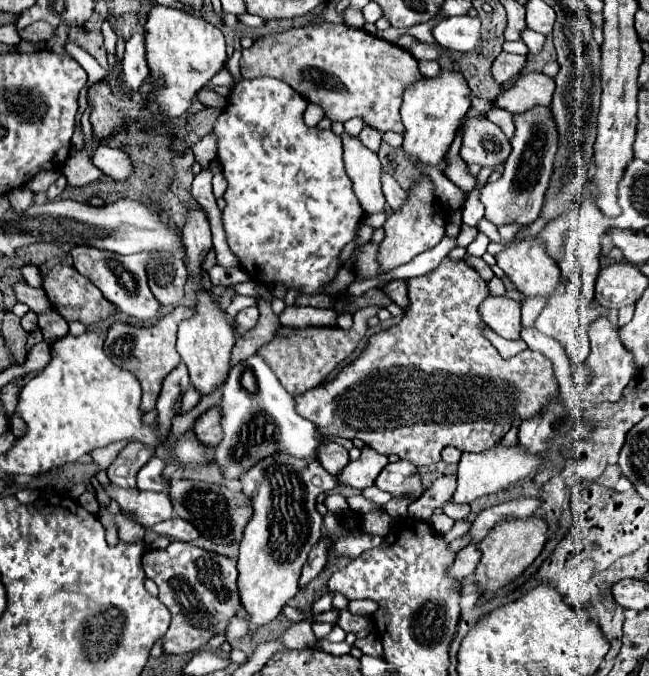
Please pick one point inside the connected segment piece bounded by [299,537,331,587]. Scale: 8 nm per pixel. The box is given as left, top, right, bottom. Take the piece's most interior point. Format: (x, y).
(317, 560)

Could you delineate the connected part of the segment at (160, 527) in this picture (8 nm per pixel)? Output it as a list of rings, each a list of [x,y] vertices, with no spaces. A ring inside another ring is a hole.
[[[173,517],[169,521],[153,525],[153,531],[159,535],[167,535],[175,541],[195,541],[199,537],[197,529],[189,521],[179,519],[179,517]]]

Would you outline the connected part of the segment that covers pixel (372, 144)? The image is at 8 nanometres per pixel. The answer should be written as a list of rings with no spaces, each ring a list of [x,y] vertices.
[[[367,125],[361,129],[359,139],[365,147],[369,147],[371,151],[379,151],[379,143],[381,143],[381,133],[377,133],[377,129],[369,129]]]

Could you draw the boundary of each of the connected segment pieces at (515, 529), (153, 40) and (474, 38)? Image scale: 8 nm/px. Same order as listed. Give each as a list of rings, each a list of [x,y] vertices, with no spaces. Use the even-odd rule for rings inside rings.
[[[531,515],[525,519],[509,517],[501,523],[497,523],[489,535],[479,543],[481,549],[481,561],[475,569],[475,581],[481,587],[483,593],[493,593],[495,589],[507,585],[511,579],[521,575],[541,553],[545,541],[547,541],[547,521],[543,517]]]
[[[153,5],[149,11],[149,19],[145,23],[145,47],[151,75],[165,79],[165,85],[151,95],[151,101],[169,117],[185,113],[191,107],[195,93],[223,69],[227,59],[225,39],[219,27],[211,25],[201,15],[167,5]]]
[[[447,17],[443,21],[439,21],[431,33],[435,37],[435,41],[441,47],[447,49],[455,49],[455,51],[473,51],[481,45],[483,37],[481,37],[481,19],[479,17]]]

